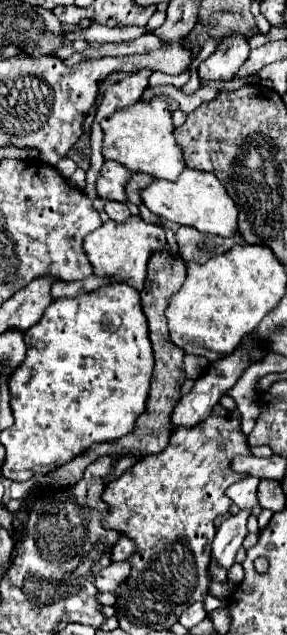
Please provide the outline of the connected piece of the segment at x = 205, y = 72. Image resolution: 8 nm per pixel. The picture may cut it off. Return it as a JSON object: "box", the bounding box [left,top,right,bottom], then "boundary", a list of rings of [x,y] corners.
{"box":[198,34,250,82],"boundary":[[[232,34],[230,38],[222,40],[222,44],[214,50],[210,58],[206,58],[198,66],[200,80],[214,80],[214,82],[226,82],[236,76],[240,66],[246,62],[250,54],[248,42],[242,34]]]}

